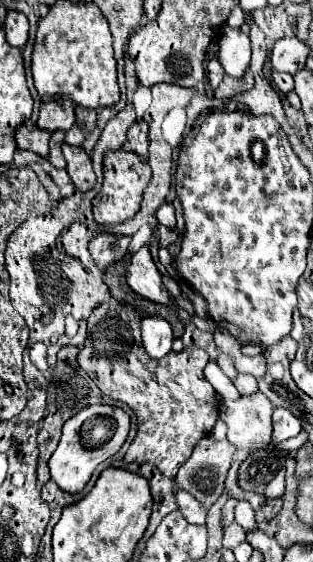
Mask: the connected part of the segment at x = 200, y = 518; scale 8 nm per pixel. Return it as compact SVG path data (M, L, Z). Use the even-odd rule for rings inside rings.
M173 480L173 492L175 492L175 498L177 498L177 506L179 506L181 514L187 518L187 522L191 522L191 524L205 524L205 514L207 512L197 502L197 498L193 494L189 494L187 490L179 488L175 480Z

